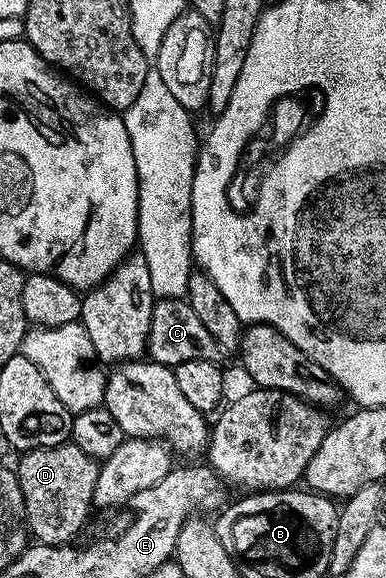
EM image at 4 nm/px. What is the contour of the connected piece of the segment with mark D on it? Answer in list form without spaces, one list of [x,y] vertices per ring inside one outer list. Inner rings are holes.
[[[68,440],[53,448],[37,448],[28,450],[17,465],[21,492],[25,500],[25,512],[27,513],[27,528],[33,535],[36,543],[44,546],[61,546],[72,541],[71,537],[87,522],[87,517],[93,511],[93,488],[97,488],[97,476],[100,463],[90,458],[75,443]]]

